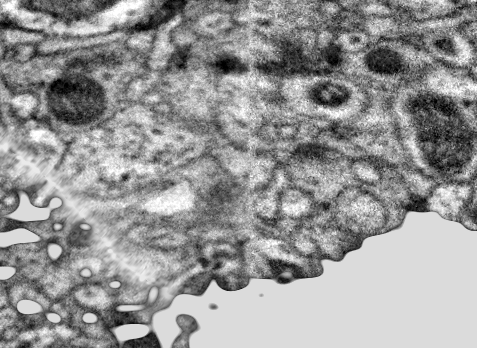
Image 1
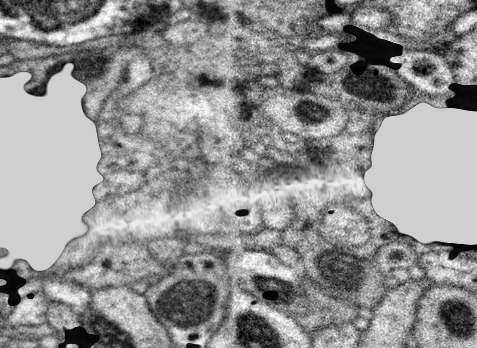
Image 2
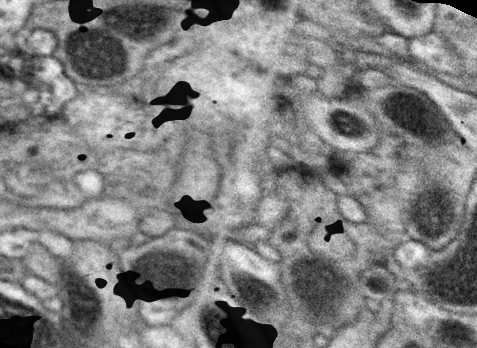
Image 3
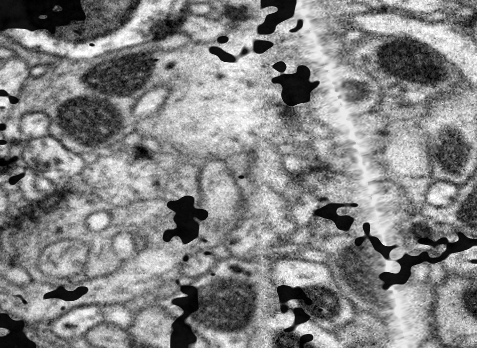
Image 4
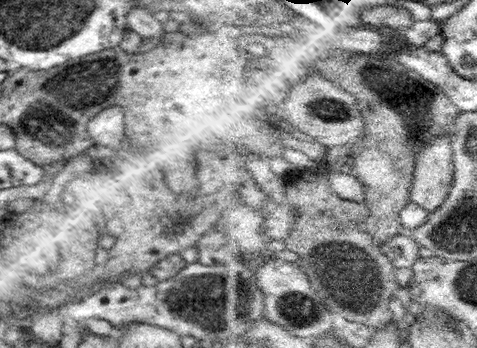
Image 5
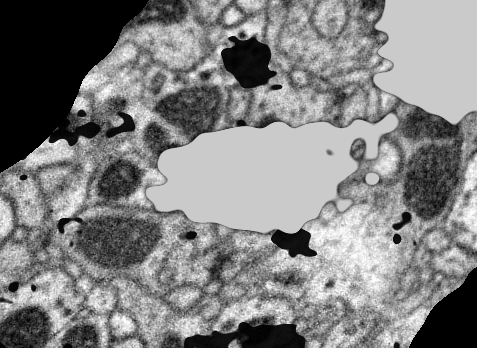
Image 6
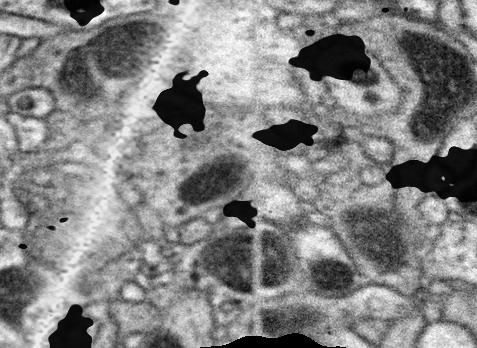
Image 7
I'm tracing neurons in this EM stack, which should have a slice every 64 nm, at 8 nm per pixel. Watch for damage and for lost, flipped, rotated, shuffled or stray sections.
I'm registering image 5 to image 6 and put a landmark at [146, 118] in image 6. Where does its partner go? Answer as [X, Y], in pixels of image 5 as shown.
[237, 331]

